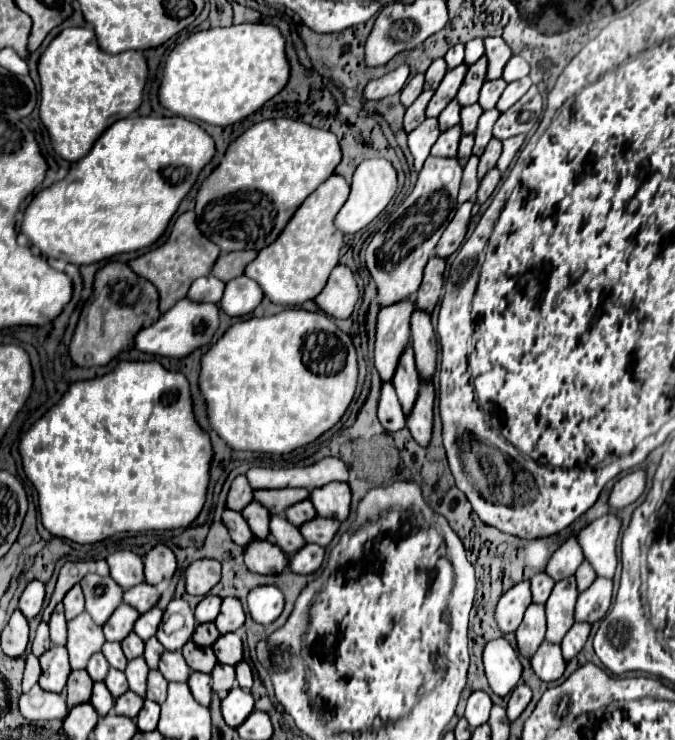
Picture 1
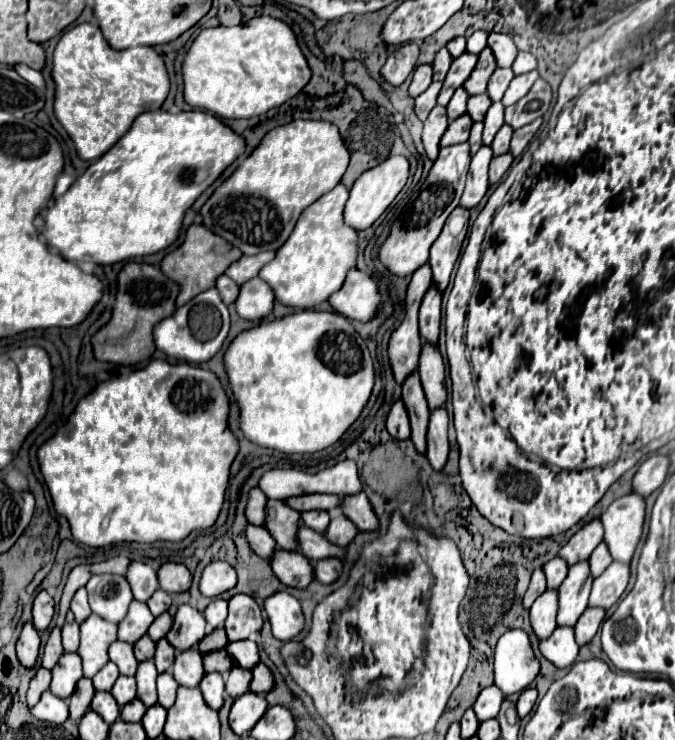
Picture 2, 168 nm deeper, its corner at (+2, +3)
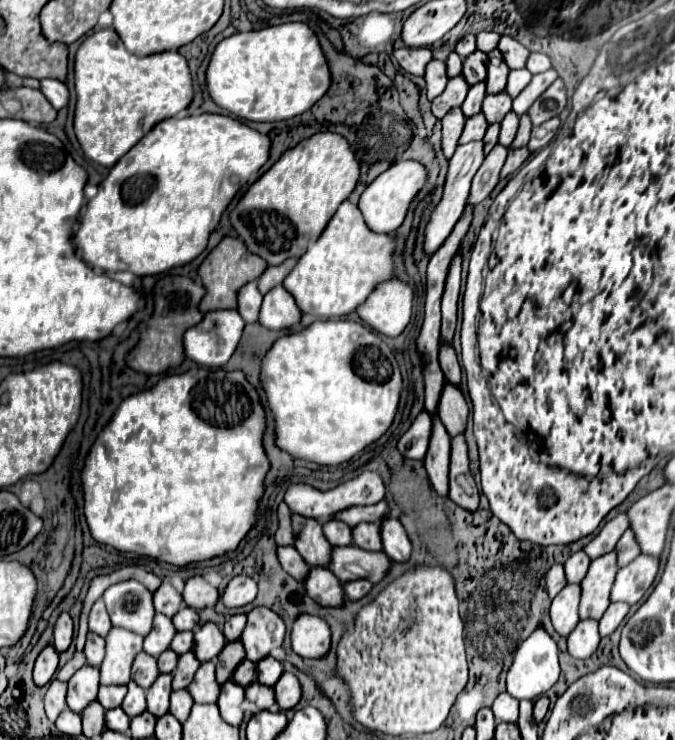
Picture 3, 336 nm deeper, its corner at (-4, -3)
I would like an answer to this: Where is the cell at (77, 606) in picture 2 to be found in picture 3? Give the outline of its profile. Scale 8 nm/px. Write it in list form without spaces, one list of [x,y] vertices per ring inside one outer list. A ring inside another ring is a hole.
[[[98,599],[90,611],[90,631],[100,635],[100,637],[106,637],[108,631],[110,631],[112,623],[110,623],[110,615],[104,607],[104,601]]]

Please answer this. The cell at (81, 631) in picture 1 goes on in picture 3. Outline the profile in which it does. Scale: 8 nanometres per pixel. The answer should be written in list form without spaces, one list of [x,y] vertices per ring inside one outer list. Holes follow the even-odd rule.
[[[112,627],[106,637],[106,657],[100,665],[102,685],[128,685],[134,655],[142,651],[142,635]]]

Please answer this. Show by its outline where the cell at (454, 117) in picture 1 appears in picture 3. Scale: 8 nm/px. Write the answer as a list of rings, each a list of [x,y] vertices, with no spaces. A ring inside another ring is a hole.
[[[478,83],[478,85],[472,85],[468,95],[466,95],[466,101],[462,103],[462,111],[466,117],[472,117],[476,113],[480,113],[480,107],[482,107],[482,101],[486,97],[486,83]]]

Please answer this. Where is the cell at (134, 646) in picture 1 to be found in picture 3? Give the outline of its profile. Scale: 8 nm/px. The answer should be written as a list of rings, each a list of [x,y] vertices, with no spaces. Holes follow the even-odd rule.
[[[172,649],[164,651],[160,657],[158,657],[158,669],[160,673],[172,673],[174,667],[178,663],[178,653],[174,653]]]

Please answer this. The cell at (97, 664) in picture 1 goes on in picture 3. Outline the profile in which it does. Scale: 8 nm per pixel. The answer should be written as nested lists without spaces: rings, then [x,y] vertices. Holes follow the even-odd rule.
[[[100,685],[98,691],[98,701],[102,703],[104,709],[116,709],[122,705],[124,697],[126,697],[126,687],[124,685]]]

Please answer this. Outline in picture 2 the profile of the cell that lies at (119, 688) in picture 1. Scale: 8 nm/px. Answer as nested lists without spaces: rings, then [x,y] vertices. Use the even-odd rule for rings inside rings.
[[[120,675],[110,691],[114,695],[114,699],[120,703],[120,705],[126,705],[128,701],[132,701],[136,697],[136,681],[134,677],[126,677],[126,675]]]

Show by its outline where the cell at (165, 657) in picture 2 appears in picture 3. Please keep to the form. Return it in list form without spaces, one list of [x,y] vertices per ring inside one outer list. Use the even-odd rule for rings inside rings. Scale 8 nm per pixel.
[[[184,653],[184,655],[180,655],[178,667],[176,667],[176,671],[172,673],[172,675],[174,675],[174,683],[172,683],[174,691],[186,689],[186,687],[192,683],[194,673],[198,671],[198,667],[200,667],[200,661],[196,659],[194,653]]]

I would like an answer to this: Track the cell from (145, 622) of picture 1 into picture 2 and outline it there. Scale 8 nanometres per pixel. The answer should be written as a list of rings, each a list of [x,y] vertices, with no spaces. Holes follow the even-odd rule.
[[[168,613],[158,615],[158,617],[152,621],[152,625],[148,627],[148,637],[150,637],[152,641],[162,639],[162,637],[166,635],[166,631],[170,629],[170,625],[172,625],[172,617],[170,617]]]

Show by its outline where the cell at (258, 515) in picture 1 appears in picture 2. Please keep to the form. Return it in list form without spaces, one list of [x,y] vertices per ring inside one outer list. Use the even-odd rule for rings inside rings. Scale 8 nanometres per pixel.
[[[270,499],[266,503],[266,521],[264,527],[272,533],[274,541],[282,549],[296,549],[296,529],[298,529],[300,513],[290,509],[284,501]]]

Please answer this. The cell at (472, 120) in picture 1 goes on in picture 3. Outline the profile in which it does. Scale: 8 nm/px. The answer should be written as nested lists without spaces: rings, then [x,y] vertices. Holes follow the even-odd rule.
[[[506,91],[496,95],[486,95],[482,103],[482,113],[486,115],[488,123],[500,123],[504,115],[510,111],[512,111],[512,97]]]

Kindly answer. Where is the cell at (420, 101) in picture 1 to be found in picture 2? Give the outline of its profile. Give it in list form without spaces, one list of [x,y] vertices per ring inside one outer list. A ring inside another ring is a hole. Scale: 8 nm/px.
[[[436,81],[436,83],[432,83],[422,95],[418,95],[418,97],[414,99],[414,111],[416,111],[416,117],[418,117],[420,121],[426,121],[430,109],[436,105],[436,97],[438,97],[440,87],[442,87],[442,83]]]

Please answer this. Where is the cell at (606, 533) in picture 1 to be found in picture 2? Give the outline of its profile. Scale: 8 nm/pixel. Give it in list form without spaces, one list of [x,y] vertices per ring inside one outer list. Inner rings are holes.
[[[630,493],[616,499],[600,517],[604,525],[604,543],[614,561],[630,563],[644,525],[644,497]]]

